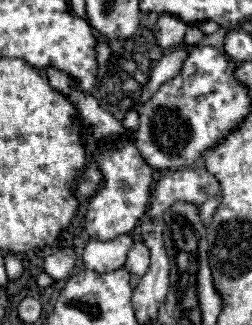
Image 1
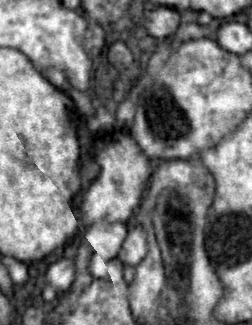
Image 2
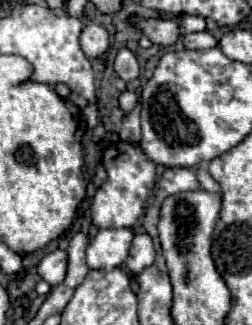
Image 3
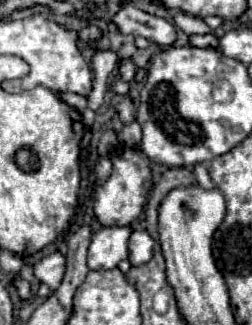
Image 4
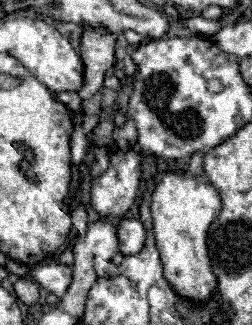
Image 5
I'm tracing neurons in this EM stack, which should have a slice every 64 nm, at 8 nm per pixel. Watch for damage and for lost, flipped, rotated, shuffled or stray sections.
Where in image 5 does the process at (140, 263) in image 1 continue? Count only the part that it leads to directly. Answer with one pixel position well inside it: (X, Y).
(132, 235)

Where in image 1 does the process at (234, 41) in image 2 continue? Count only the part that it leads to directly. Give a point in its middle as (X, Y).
(241, 47)

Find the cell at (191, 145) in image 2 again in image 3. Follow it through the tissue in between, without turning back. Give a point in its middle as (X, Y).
(183, 124)

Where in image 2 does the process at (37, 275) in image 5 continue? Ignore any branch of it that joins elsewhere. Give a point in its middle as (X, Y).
(61, 276)

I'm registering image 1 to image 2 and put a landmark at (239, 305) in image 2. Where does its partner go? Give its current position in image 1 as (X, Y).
(245, 314)

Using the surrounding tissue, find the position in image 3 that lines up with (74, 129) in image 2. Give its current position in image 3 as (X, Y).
(80, 138)

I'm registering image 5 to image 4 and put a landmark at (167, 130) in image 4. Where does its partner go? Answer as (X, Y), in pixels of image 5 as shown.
(161, 124)

